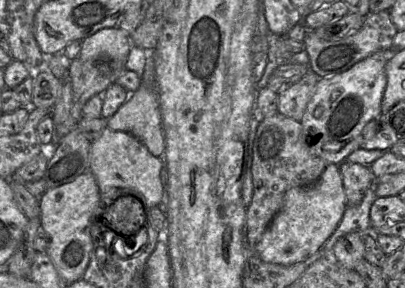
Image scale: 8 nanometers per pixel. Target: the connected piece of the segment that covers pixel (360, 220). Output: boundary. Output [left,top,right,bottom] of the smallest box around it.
[307,180,377,267]

